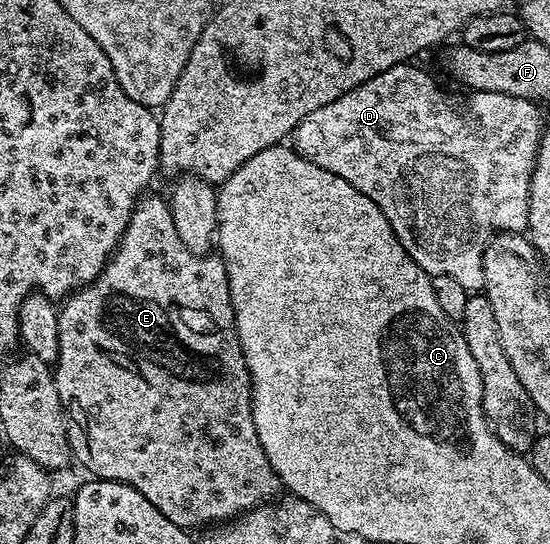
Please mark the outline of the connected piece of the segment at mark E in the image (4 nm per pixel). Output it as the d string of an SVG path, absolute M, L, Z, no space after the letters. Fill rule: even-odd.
M144 196L144 197L142 197L142 198L140 198L140 199L139 199L139 203L137 203L137 204L136 204L136 206L135 206L135 210L134 210L134 212L132 212L132 213L131 213L131 219L130 219L130 220L129 220L129 224L128 224L128 225L127 225L127 230L126 230L126 232L124 232L124 234L123 234L123 238L122 238L122 240L120 240L120 242L119 242L119 247L118 247L118 248L116 248L116 249L115 249L115 252L114 252L114 254L112 254L112 255L111 255L111 261L110 261L110 262L108 262L108 264L107 264L107 267L105 267L105 269L104 269L104 270L102 270L102 272L100 272L100 273L99 273L99 275L98 275L98 276L96 276L96 278L94 278L94 280L92 280L92 281L91 281L91 282L90 282L90 283L89 283L89 284L88 284L88 286L83 286L83 287L82 287L82 288L80 288L80 289L79 289L79 290L76 290L76 291L74 291L74 292L72 292L72 293L70 293L70 294L68 294L68 295L67 295L67 297L66 297L66 298L64 298L64 299L62 299L62 302L61 302L61 305L60 305L60 306L59 306L59 307L58 307L58 314L59 314L59 328L60 328L60 356L59 356L59 358L58 358L58 359L57 359L57 361L56 361L56 362L55 362L55 364L54 364L54 365L53 365L53 373L54 373L54 375L55 375L55 383L56 383L56 384L57 384L57 396L61 396L61 404L62 404L62 405L63 405L63 410L64 410L64 412L66 412L66 413L67 413L67 435L68 435L68 436L69 436L69 444L70 444L70 445L71 445L71 456L72 456L72 459L74 459L74 461L75 461L75 462L76 462L76 463L78 463L78 462L80 462L80 464L81 464L81 465L83 465L83 466L84 466L84 468L85 468L85 469L87 469L87 470L88 470L88 472L89 472L89 473L91 473L91 474L88 474L88 475L91 475L91 476L94 476L94 477L95 477L95 478L96 478L96 479L99 479L99 480L102 480L102 481L105 481L105 482L124 482L124 483L125 483L125 484L129 484L129 485L130 485L130 486L132 486L132 487L133 487L133 488L137 488L137 492L141 492L141 496L145 496L145 500L149 500L149 504L153 504L153 508L157 508L157 512L161 512L161 516L165 516L165 517L166 517L166 518L168 518L168 519L169 519L169 520L173 520L173 524L177 524L177 525L178 525L178 526L181 526L181 527L184 527L184 528L192 528L192 527L191 527L191 526L203 526L203 527L202 527L202 528L207 528L207 527L210 527L210 526L211 526L211 525L212 525L212 524L222 524L222 523L225 523L225 522L229 522L229 521L231 521L231 519L233 519L233 518L238 518L238 517L239 517L239 515L240 515L240 514L245 514L245 513L247 513L247 511L248 511L248 510L254 510L254 509L255 509L255 507L257 507L257 506L262 506L262 505L264 505L264 504L267 504L267 503L270 503L270 502L271 502L271 501L272 501L272 499L274 499L274 498L275 498L275 497L276 497L276 495L278 495L278 494L279 494L279 493L280 493L280 490L281 490L281 483L280 483L280 480L279 480L279 477L278 477L278 476L277 476L277 475L276 475L276 474L275 474L275 473L274 473L274 472L273 472L273 468L272 468L272 467L271 467L271 465L270 465L270 464L269 464L269 456L265 456L265 448L261 448L261 440L257 440L257 424L255 424L255 423L254 423L254 422L253 422L253 400L252 400L252 399L251 399L251 373L250 373L250 372L249 372L249 368L248 368L248 367L247 367L247 365L246 365L246 364L245 364L245 356L244 356L244 355L243 355L243 353L242 353L242 352L241 352L241 344L240 344L240 343L239 343L239 337L238 337L238 336L237 336L237 328L236 328L236 327L235 327L235 313L234 313L234 312L233 312L233 300L232 300L232 299L231 299L231 297L230 297L230 296L229 296L229 276L228 276L228 275L227 275L227 273L226 273L226 272L225 272L225 264L224 264L224 263L223 263L223 260L222 260L222 257L219 257L219 256L216 256L216 255L215 255L215 258L214 258L214 256L213 256L213 255L214 255L214 253L211 253L211 252L208 252L208 253L206 253L206 254L194 254L194 253L193 253L193 252L192 252L192 251L191 251L191 250L190 250L190 249L189 249L189 248L187 248L187 247L186 247L186 246L185 246L185 244L183 244L183 243L182 243L182 242L181 242L181 236L177 236L177 228L176 228L176 227L175 227L175 225L174 225L174 224L173 224L173 216L172 216L172 215L171 215L171 208L170 208L170 205L169 205L169 202L168 202L168 199L167 199L167 198L166 198L166 197L163 197L163 198L150 198L150 196ZM178 418L179 418L179 454L159 454L159 450L163 450L163 449L165 449L165 448L166 448L166 446L167 446L167 441L169 441L169 440L170 440L170 438L171 438L171 429L173 429L173 428L174 428L174 426L175 426L175 421L177 421L177 420L178 420Z

